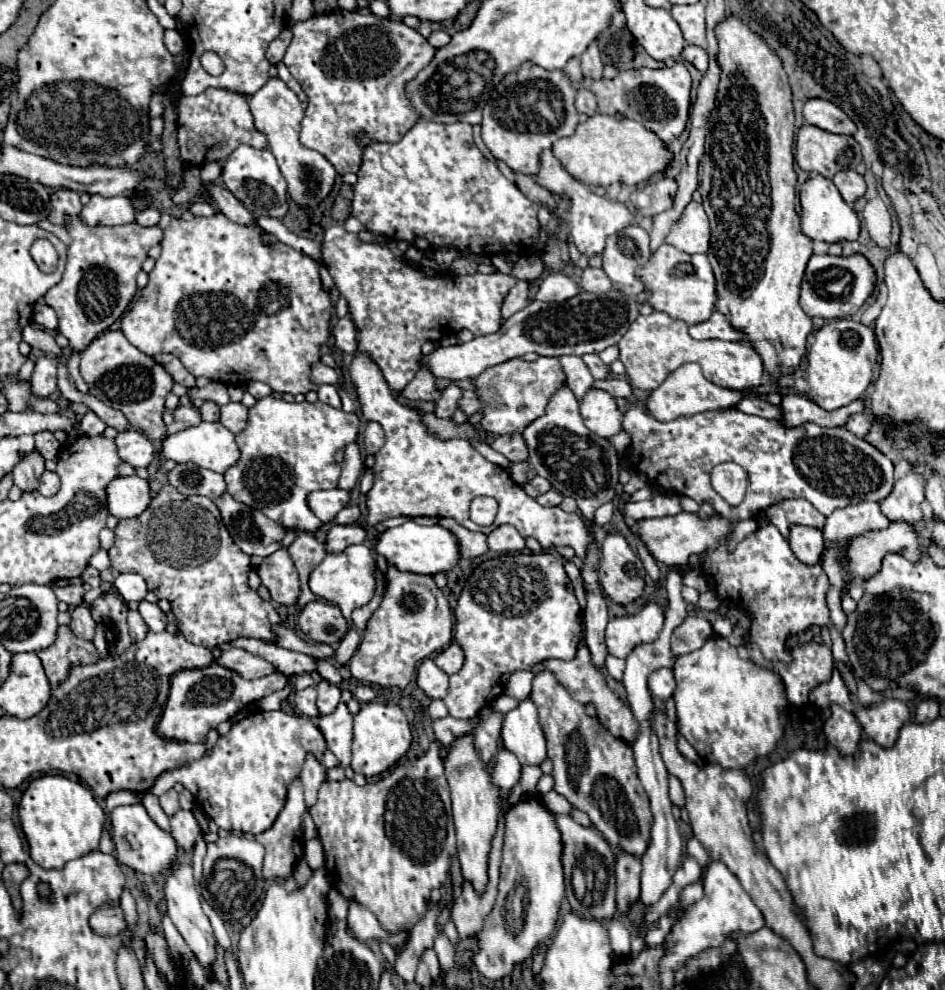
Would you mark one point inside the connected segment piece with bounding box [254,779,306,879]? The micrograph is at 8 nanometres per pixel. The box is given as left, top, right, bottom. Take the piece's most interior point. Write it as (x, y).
(282, 842)

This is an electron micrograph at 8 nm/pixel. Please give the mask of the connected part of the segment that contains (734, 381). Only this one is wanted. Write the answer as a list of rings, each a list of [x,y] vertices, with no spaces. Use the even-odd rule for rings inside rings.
[[[656,311],[646,317],[640,315],[618,343],[618,349],[620,349],[620,361],[626,367],[628,381],[634,387],[646,391],[656,389],[668,377],[668,371],[672,373],[684,363],[698,363],[708,381],[736,391],[760,385],[764,375],[762,361],[750,345],[730,343],[720,339],[696,341],[688,335],[688,325],[684,321],[674,321],[666,313],[656,313]]]

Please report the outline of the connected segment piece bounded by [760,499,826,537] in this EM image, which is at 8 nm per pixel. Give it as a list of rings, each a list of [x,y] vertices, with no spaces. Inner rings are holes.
[[[802,499],[780,501],[772,507],[768,507],[766,515],[768,515],[768,521],[762,521],[760,525],[774,523],[784,537],[788,537],[788,527],[794,521],[798,521],[798,525],[814,525],[816,529],[822,529],[822,525],[826,521],[826,517],[818,509],[814,509],[808,501],[802,501]]]

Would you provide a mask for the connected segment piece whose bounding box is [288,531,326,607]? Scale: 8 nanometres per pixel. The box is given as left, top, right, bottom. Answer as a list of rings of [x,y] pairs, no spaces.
[[[304,531],[292,541],[292,545],[288,547],[288,553],[298,569],[298,575],[300,575],[300,595],[298,595],[296,605],[304,607],[306,603],[316,599],[316,595],[308,587],[308,577],[320,565],[320,561],[326,557],[324,543],[316,535]]]

